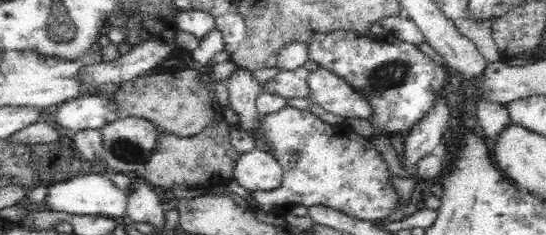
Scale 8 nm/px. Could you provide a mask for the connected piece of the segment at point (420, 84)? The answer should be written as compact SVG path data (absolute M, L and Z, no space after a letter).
M347 30L314 32L309 45L308 56L319 60L321 67L343 76L351 86L367 96L375 108L375 117L371 117L369 121L377 131L387 135L411 129L429 111L435 98L441 93L444 81L451 80L443 68L421 52L418 46L399 42L391 32L381 36Z

